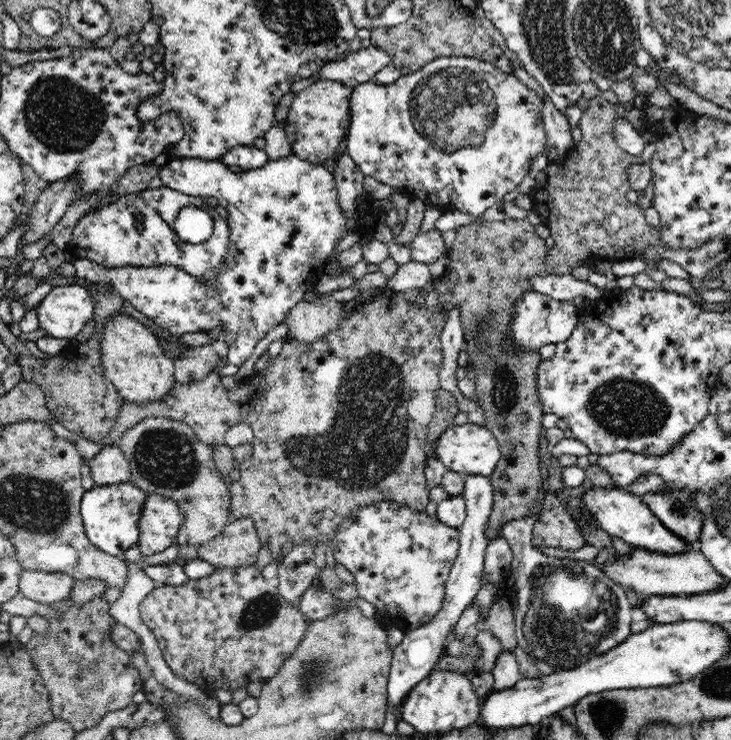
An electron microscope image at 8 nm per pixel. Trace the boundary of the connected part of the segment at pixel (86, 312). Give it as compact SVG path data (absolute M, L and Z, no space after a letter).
M78 284L52 287L37 306L39 328L46 330L48 336L69 340L72 340L86 326L86 322L93 318L93 312L94 299L92 299L92 295L86 287Z

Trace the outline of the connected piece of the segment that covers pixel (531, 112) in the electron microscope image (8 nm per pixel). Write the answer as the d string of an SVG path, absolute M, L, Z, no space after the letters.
M436 57L433 61L427 62L417 71L409 75L402 75L396 82L390 85L380 85L373 80L364 82L353 88L350 107L351 122L348 128L346 138L346 153L348 157L362 171L365 176L373 176L376 180L397 188L410 200L423 200L427 206L436 207L442 212L461 210L466 214L478 217L484 214L488 208L504 203L504 196L516 190L522 179L526 178L526 174L530 170L530 166L538 156L543 154L546 145L546 132L542 123L544 104L542 98L524 85L519 78L512 73L502 72L492 63L485 60L475 59L472 57Z

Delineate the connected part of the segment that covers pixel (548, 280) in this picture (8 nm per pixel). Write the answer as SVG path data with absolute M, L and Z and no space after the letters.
M552 275L544 277L531 278L531 290L547 294L556 299L564 301L571 301L576 297L584 297L587 302L593 301L601 297L605 290L594 287L588 281L580 281L574 279L572 275Z

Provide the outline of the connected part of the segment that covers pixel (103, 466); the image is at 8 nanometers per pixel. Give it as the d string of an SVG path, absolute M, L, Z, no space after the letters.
M108 445L102 447L89 459L89 467L95 486L122 484L130 480L129 462L120 447Z

